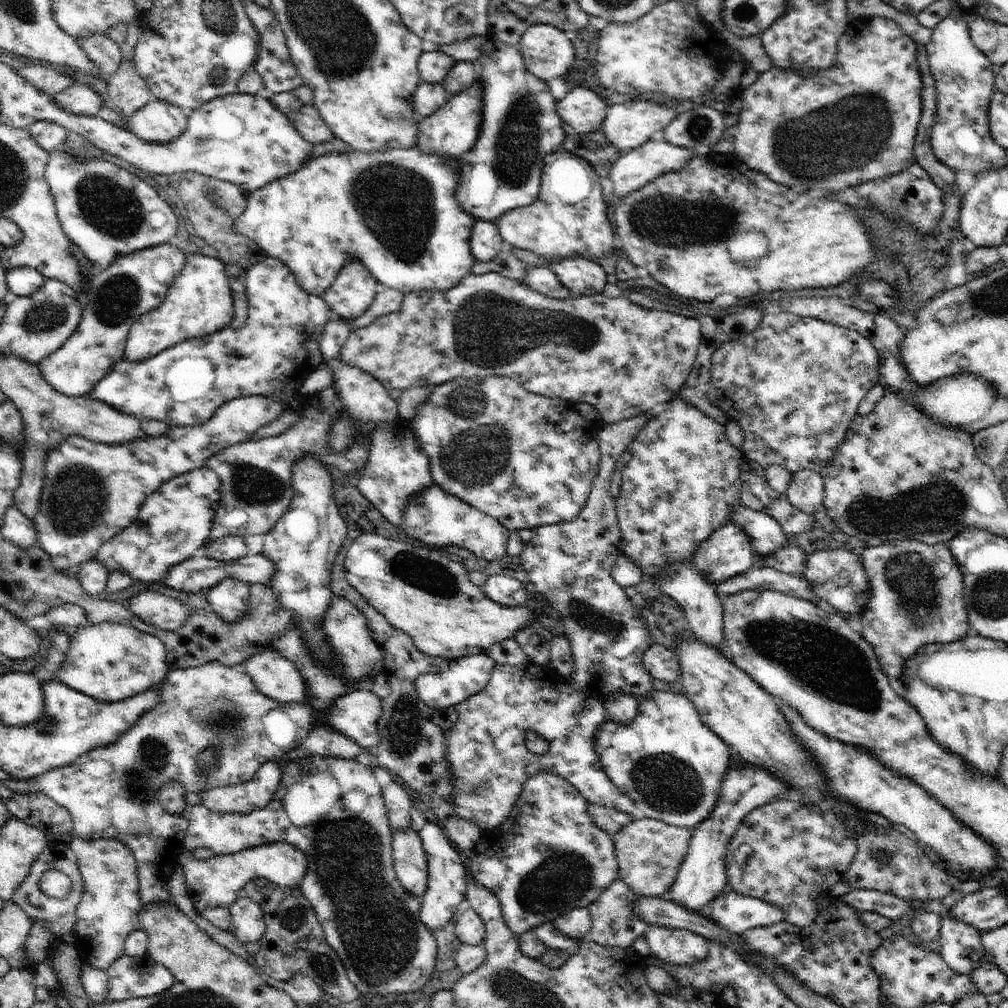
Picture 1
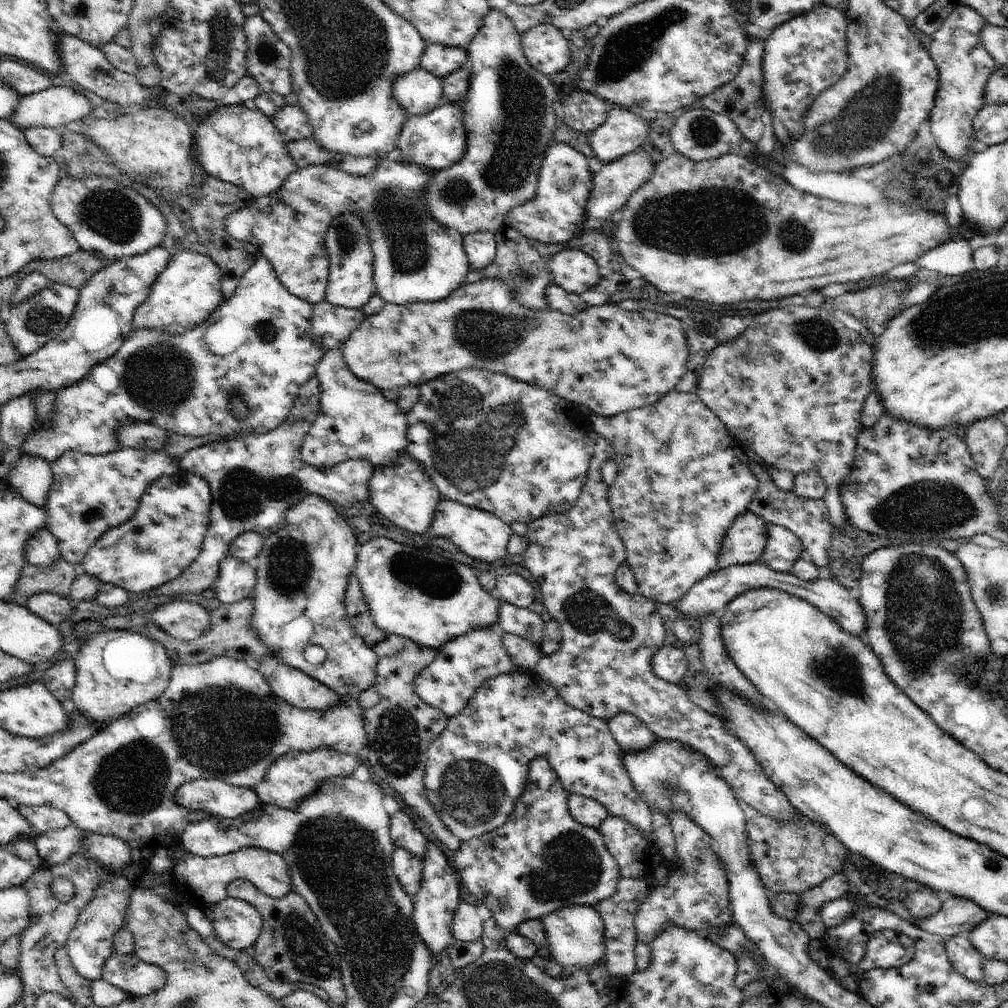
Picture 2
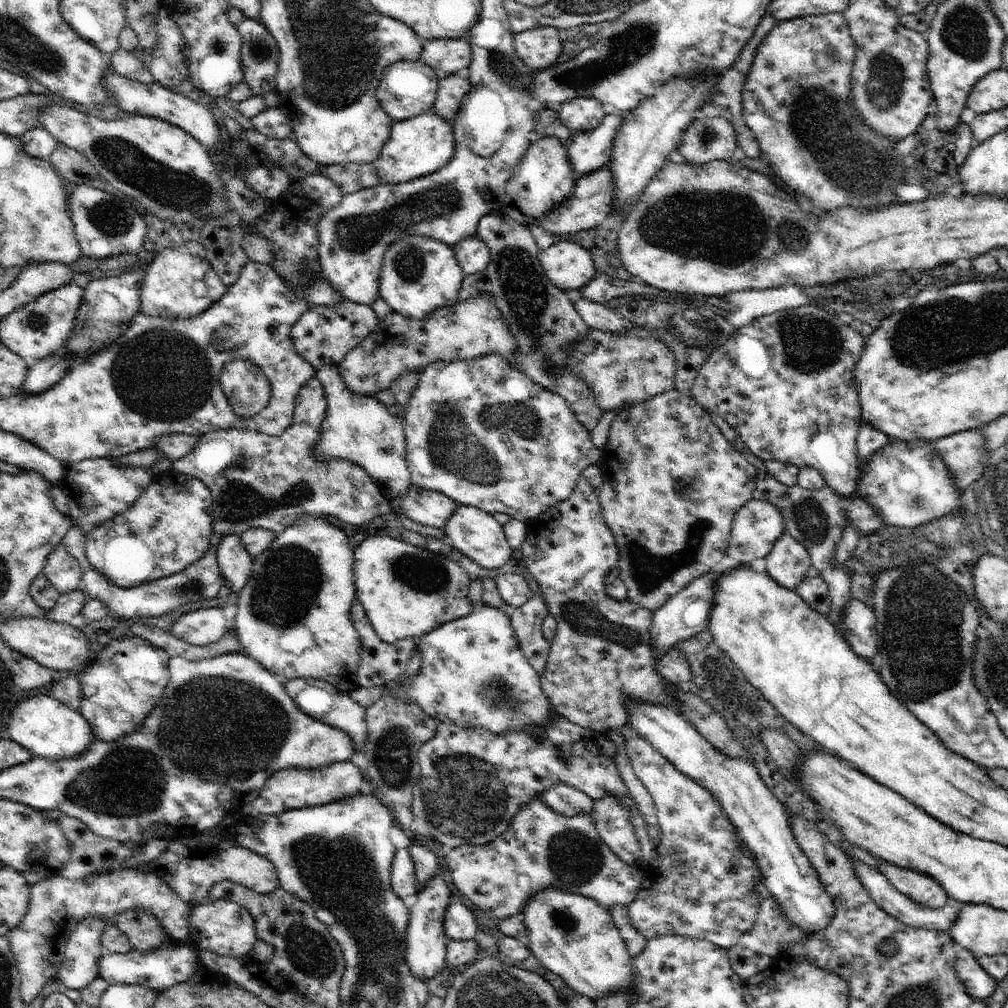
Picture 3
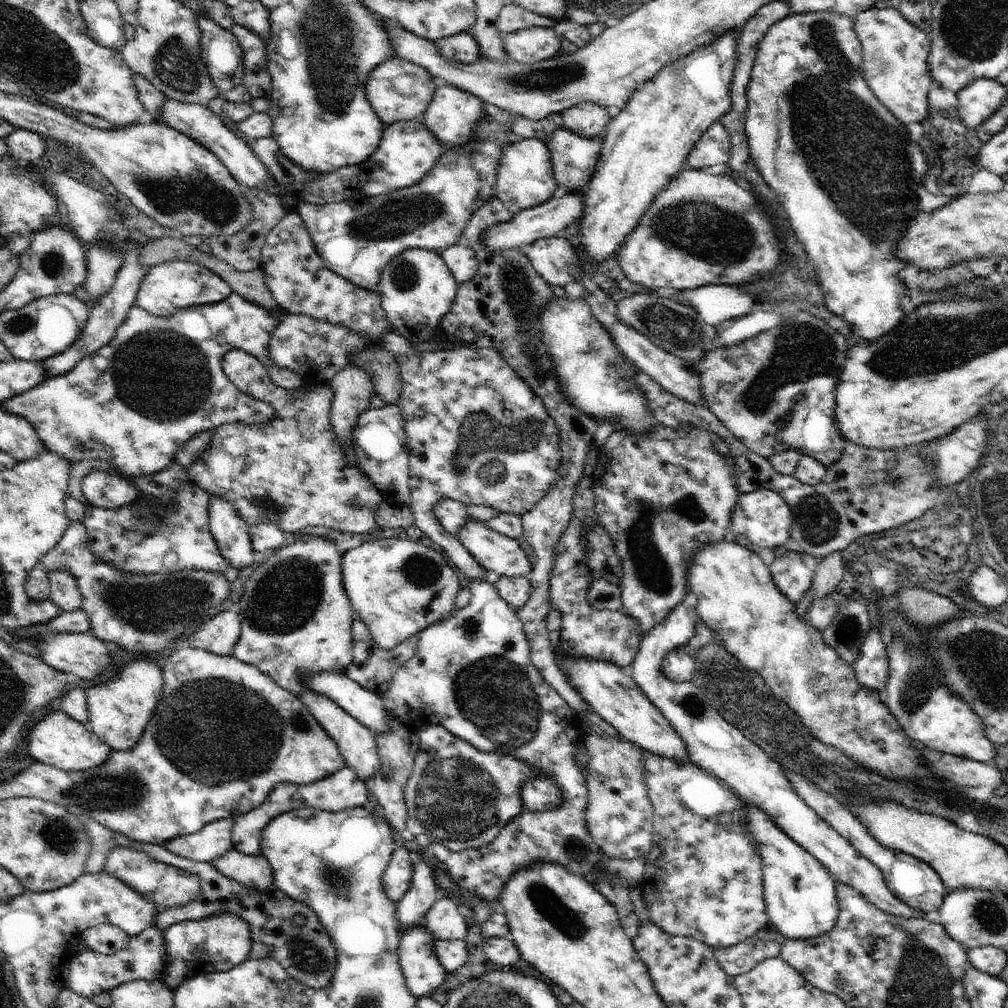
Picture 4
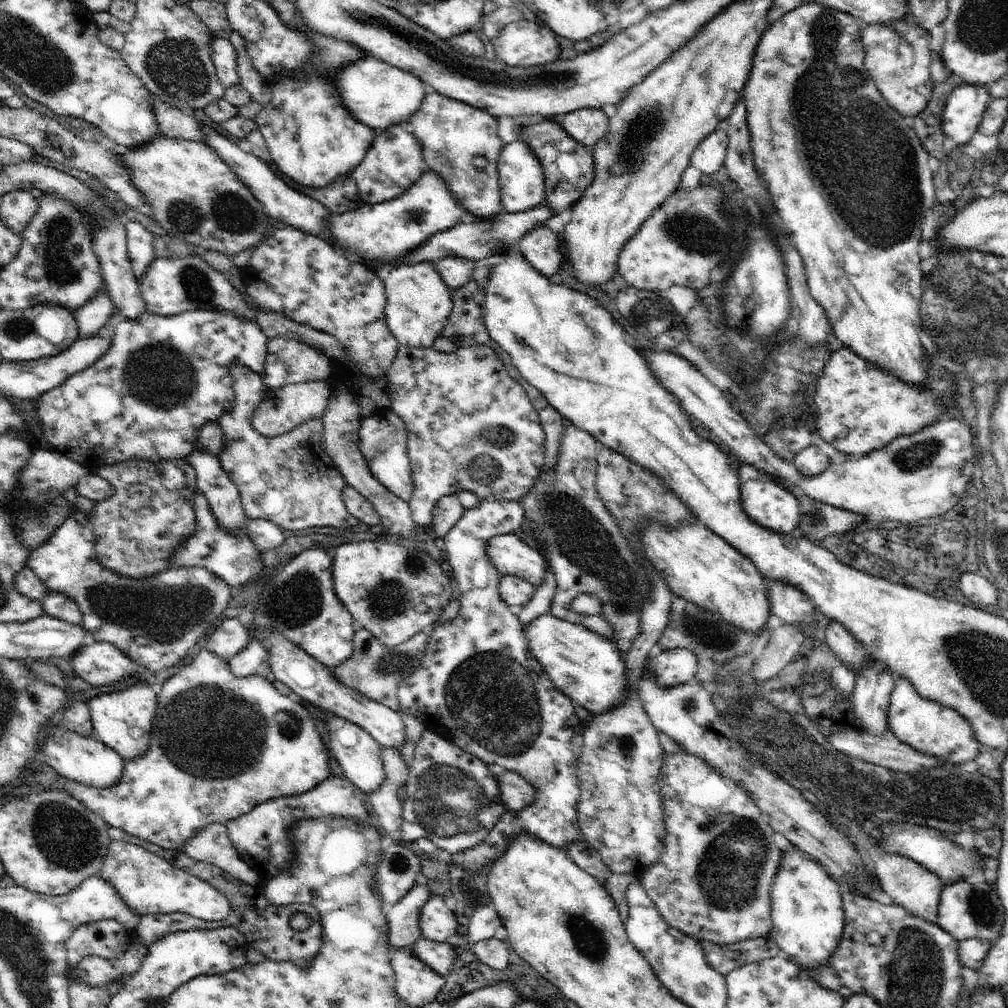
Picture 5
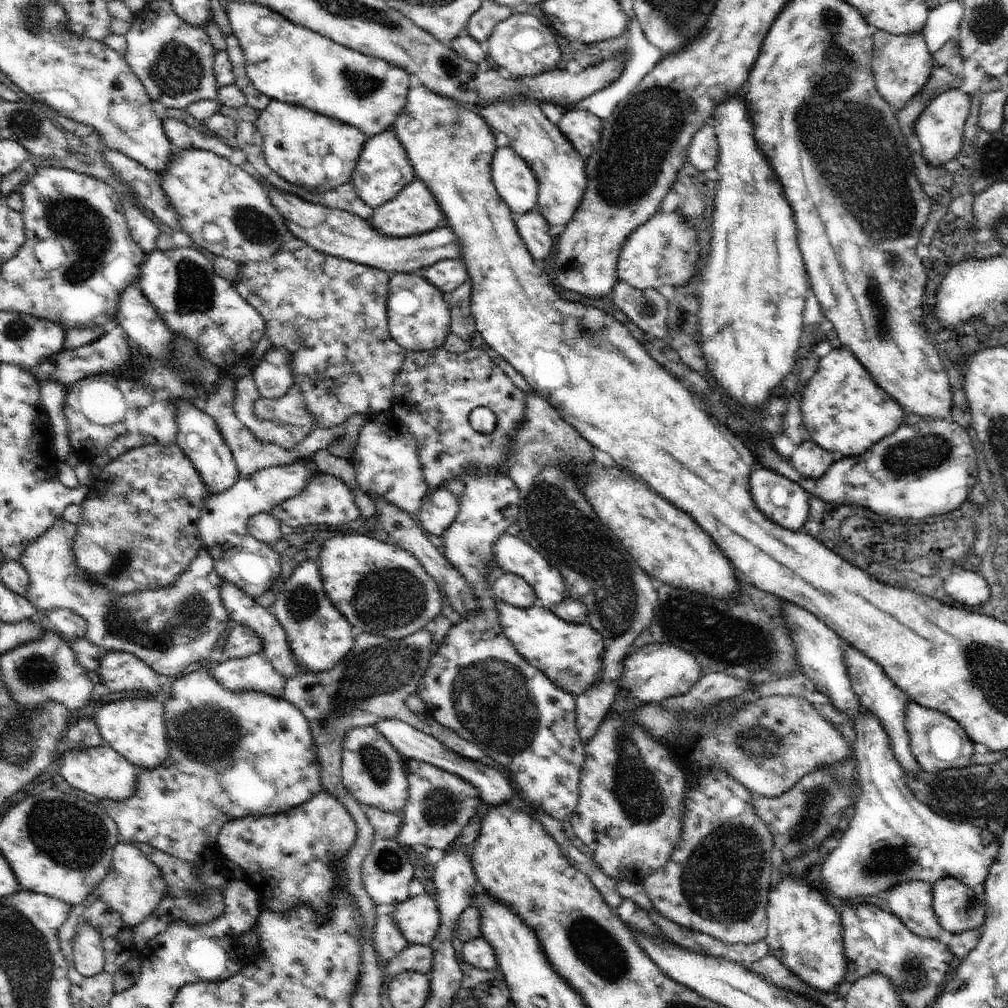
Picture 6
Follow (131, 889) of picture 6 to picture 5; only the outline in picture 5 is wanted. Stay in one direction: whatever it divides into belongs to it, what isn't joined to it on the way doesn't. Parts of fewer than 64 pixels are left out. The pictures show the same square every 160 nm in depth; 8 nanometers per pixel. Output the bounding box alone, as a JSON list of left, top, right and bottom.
[97,841,232,921]

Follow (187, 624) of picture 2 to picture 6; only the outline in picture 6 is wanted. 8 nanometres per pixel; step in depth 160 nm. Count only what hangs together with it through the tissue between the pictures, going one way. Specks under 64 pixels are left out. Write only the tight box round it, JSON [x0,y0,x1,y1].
[223,625,263,659]

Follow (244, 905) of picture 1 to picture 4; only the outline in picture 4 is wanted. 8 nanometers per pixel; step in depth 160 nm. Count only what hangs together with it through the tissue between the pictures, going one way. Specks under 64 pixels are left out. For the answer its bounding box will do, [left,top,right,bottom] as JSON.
[164,911,252,990]

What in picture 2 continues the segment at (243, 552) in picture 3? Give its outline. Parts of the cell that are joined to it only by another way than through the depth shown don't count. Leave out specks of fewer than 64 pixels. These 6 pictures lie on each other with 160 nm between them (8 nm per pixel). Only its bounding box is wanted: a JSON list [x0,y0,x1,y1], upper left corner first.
[212,557,257,605]

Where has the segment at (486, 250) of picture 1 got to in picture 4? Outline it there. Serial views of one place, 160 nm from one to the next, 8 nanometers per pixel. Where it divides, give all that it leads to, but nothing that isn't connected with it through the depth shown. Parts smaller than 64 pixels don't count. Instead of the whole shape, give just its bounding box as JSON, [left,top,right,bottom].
[439,243,478,285]

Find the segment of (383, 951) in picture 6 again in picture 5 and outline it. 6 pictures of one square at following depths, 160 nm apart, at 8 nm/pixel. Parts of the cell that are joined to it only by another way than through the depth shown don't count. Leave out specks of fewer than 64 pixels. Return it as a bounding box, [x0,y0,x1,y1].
[386,883,432,949]

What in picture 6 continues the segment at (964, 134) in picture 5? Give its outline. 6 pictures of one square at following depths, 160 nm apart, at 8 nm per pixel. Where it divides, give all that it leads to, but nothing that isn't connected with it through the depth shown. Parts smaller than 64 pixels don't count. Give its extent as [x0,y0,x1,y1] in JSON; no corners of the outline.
[915,88,971,166]

